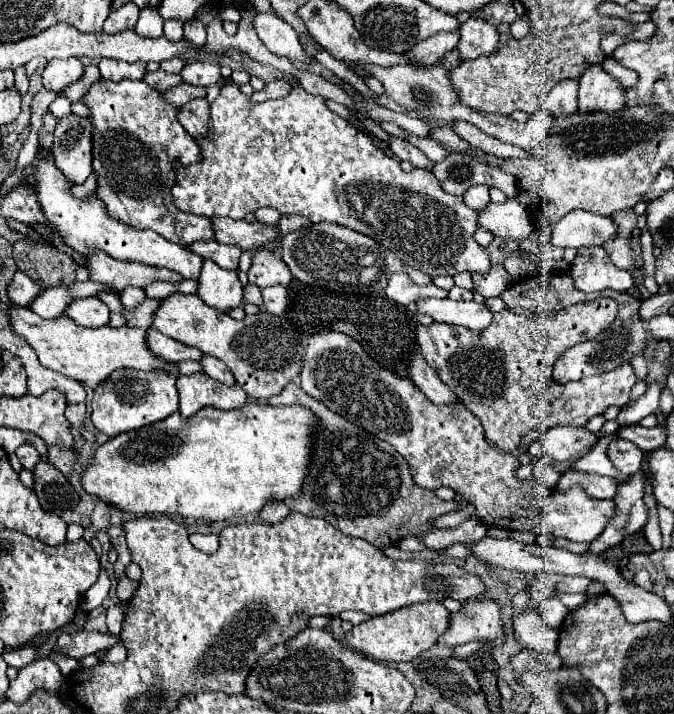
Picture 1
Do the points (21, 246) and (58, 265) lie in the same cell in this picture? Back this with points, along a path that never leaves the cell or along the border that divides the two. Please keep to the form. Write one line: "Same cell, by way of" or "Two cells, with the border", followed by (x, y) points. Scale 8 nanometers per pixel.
Same cell, by way of (41, 254)

